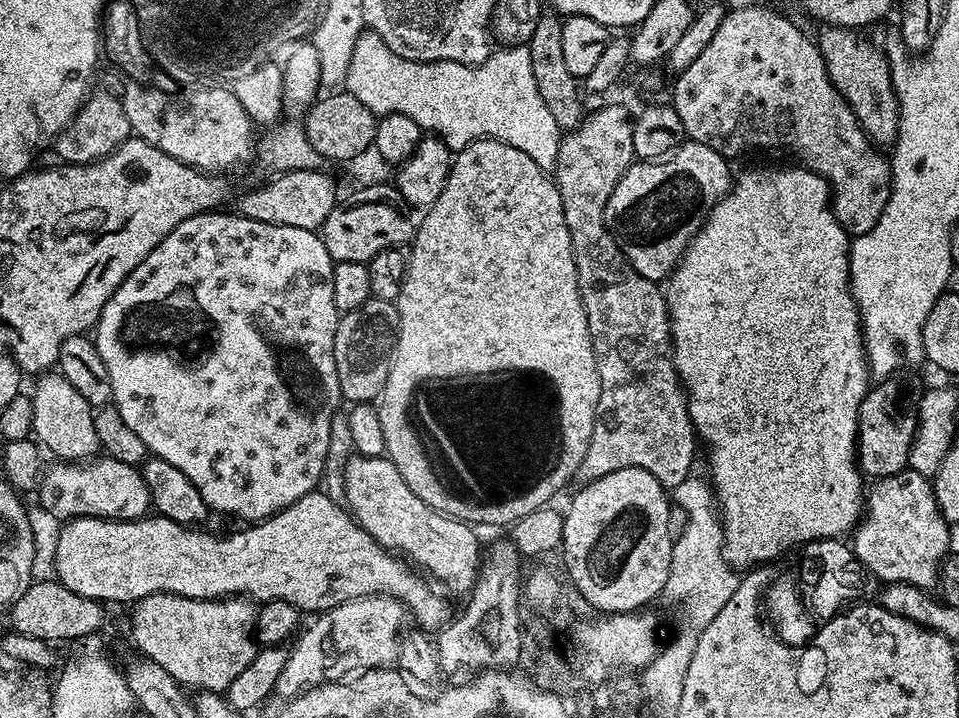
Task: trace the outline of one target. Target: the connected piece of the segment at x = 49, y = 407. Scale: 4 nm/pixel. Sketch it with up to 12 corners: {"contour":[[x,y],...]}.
{"contour":[[59,374],[30,392],[31,435],[60,462],[101,451],[94,409]]}

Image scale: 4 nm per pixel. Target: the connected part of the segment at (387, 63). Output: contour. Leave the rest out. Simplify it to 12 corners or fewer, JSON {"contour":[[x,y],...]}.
{"contour":[[371,30],[346,90],[461,152],[501,140],[556,166],[562,129],[527,46],[407,60]]}

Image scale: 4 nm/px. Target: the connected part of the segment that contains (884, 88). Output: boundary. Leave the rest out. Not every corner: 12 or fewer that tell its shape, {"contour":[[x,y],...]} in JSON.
{"contour":[[820,29],[830,82],[873,145],[895,145],[893,65],[859,31]]}

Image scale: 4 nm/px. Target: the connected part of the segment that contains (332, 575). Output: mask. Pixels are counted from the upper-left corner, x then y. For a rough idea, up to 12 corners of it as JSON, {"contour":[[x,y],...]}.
{"contour":[[323,490],[229,536],[79,516],[55,575],[91,600],[159,592],[319,614],[447,606]]}

